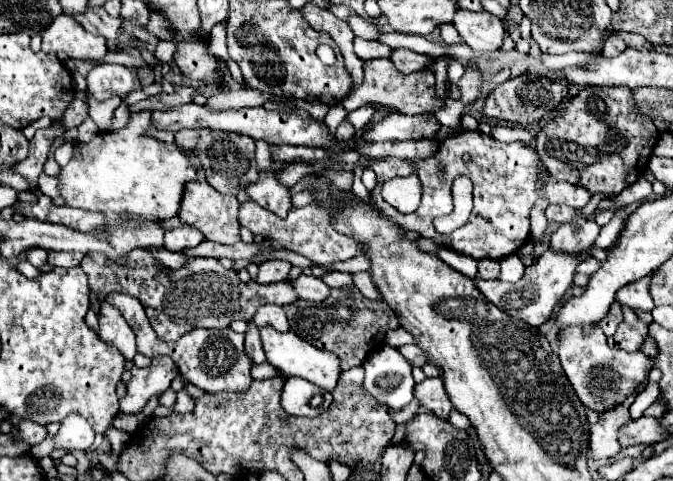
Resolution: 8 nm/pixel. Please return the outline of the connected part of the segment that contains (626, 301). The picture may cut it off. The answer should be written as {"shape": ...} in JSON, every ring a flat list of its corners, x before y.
{"shape":[[644,277,642,281,634,281,630,285,626,285,622,291,618,291,618,301,622,305,628,305,632,309,640,309,640,311,652,311,654,303,652,297,648,293,648,281,650,277]]}

